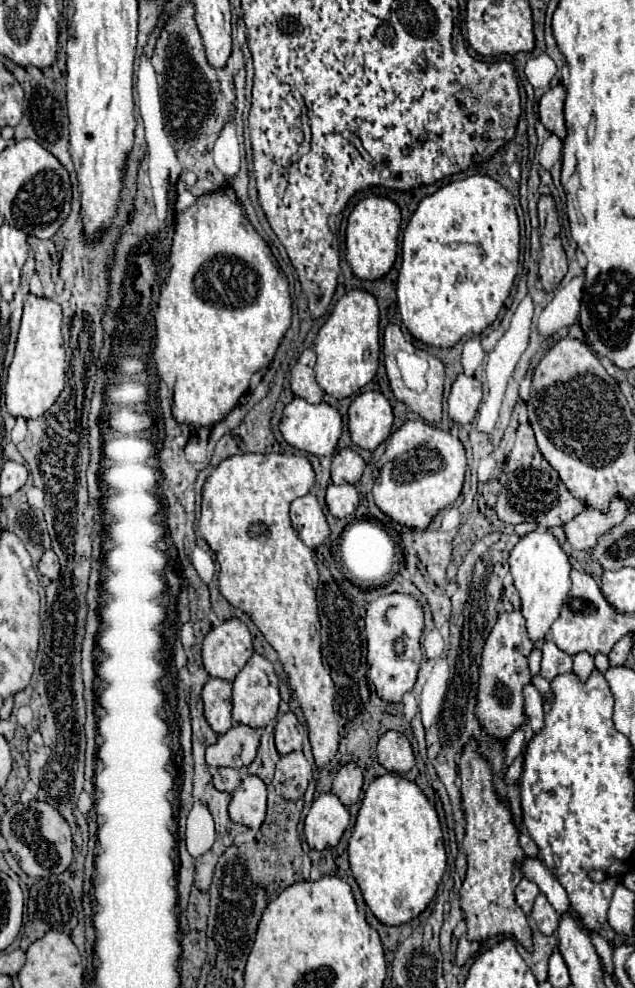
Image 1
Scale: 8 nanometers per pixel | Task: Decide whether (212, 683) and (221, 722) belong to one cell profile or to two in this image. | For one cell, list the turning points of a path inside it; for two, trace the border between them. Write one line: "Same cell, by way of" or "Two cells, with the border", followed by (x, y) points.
Same cell, by way of (222, 721)

